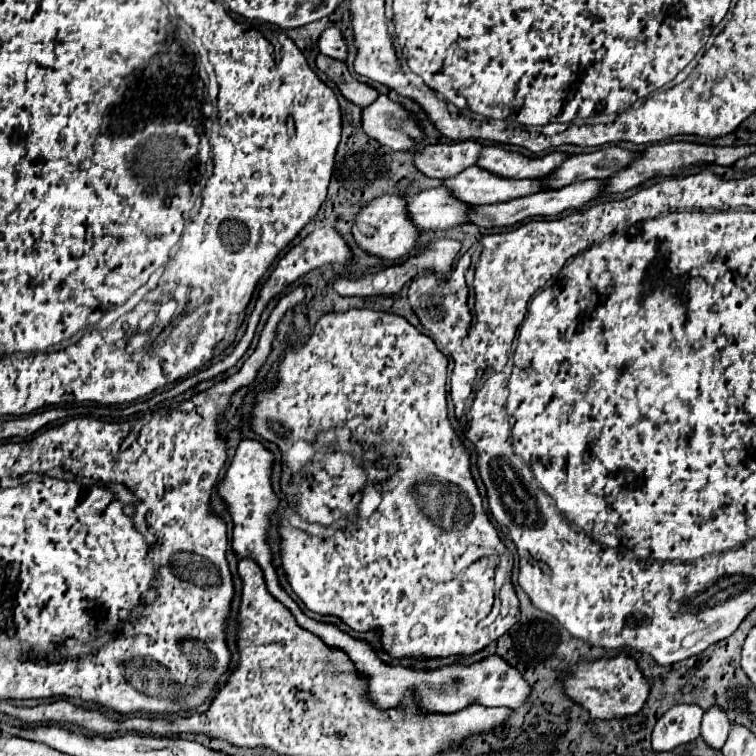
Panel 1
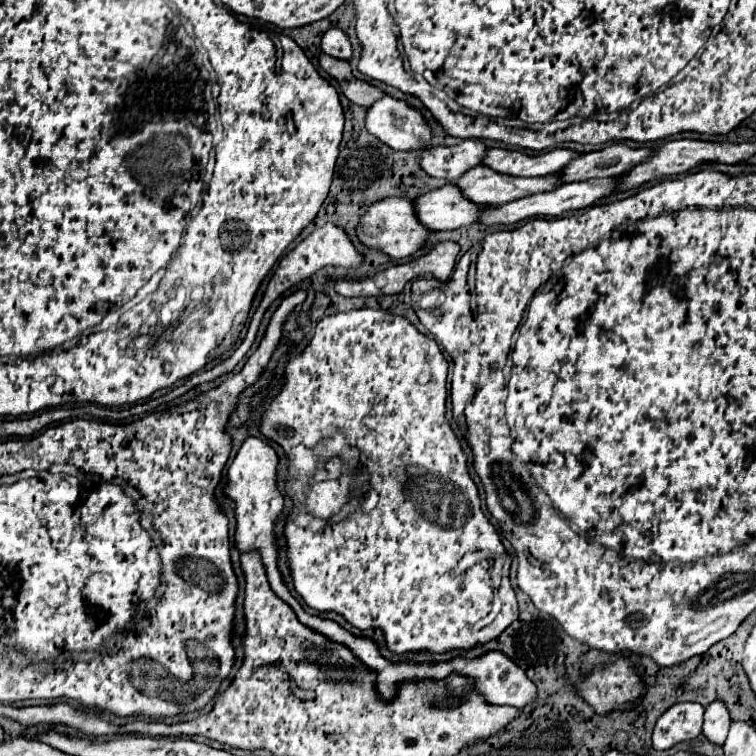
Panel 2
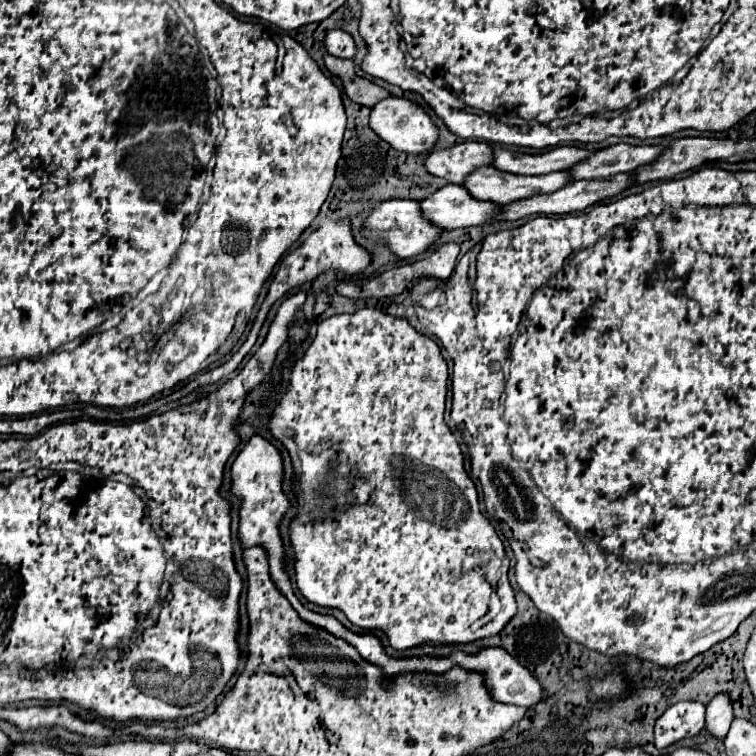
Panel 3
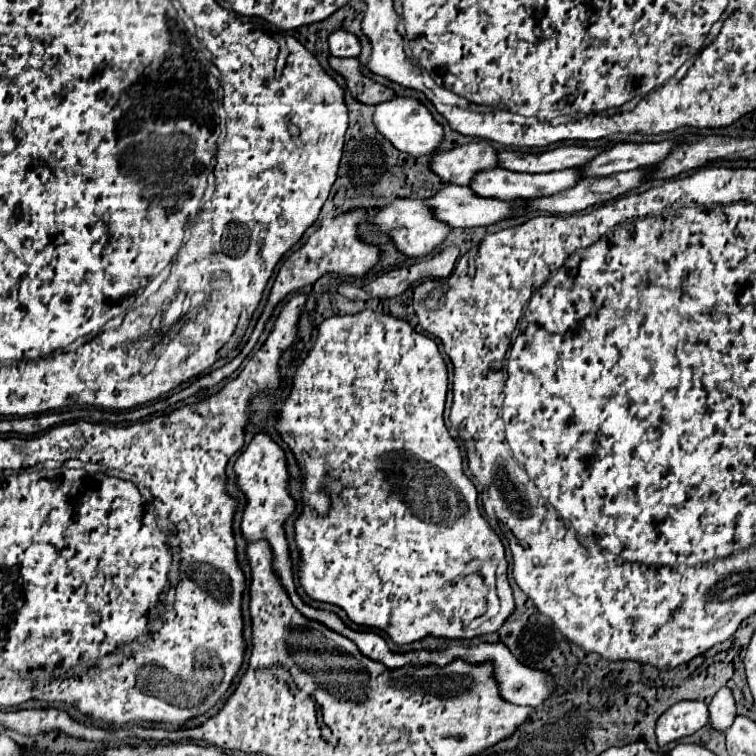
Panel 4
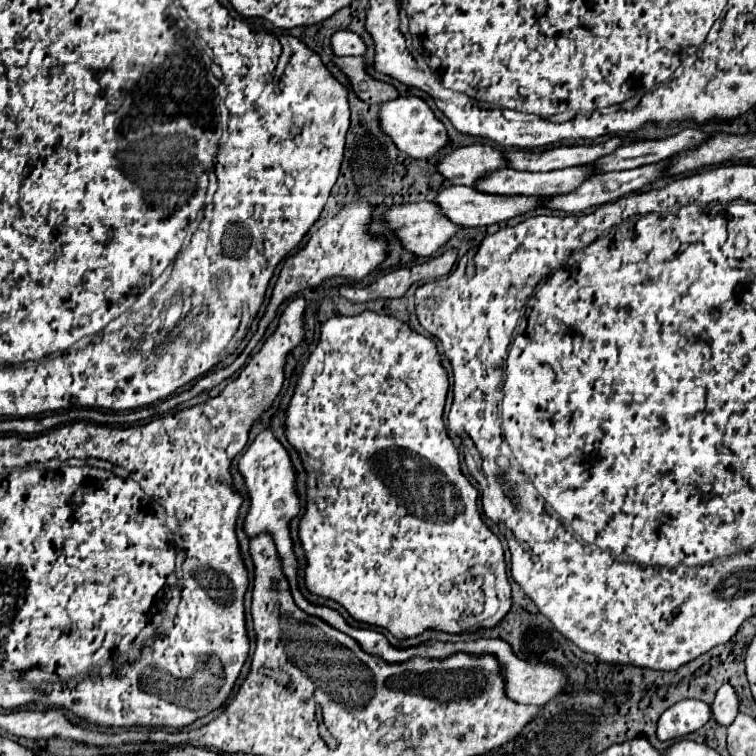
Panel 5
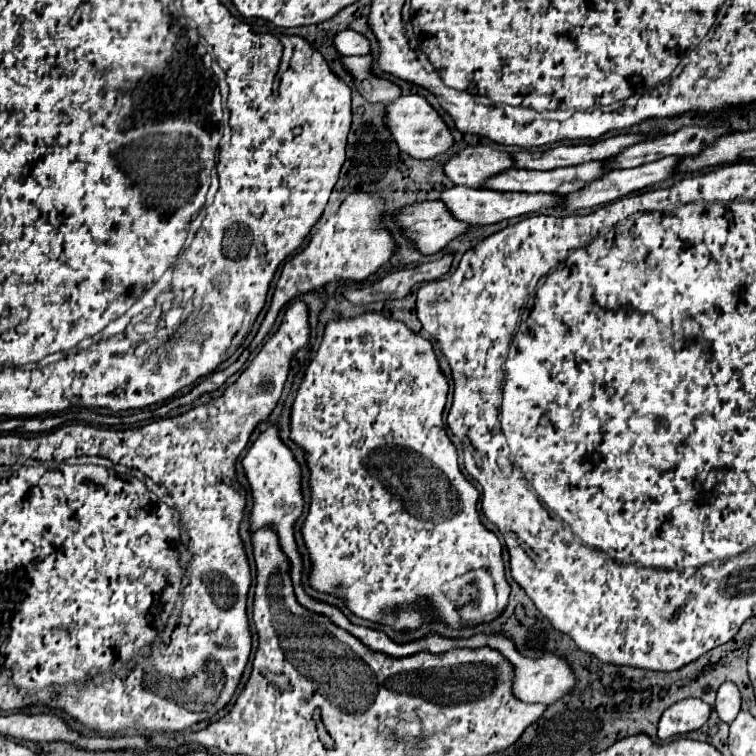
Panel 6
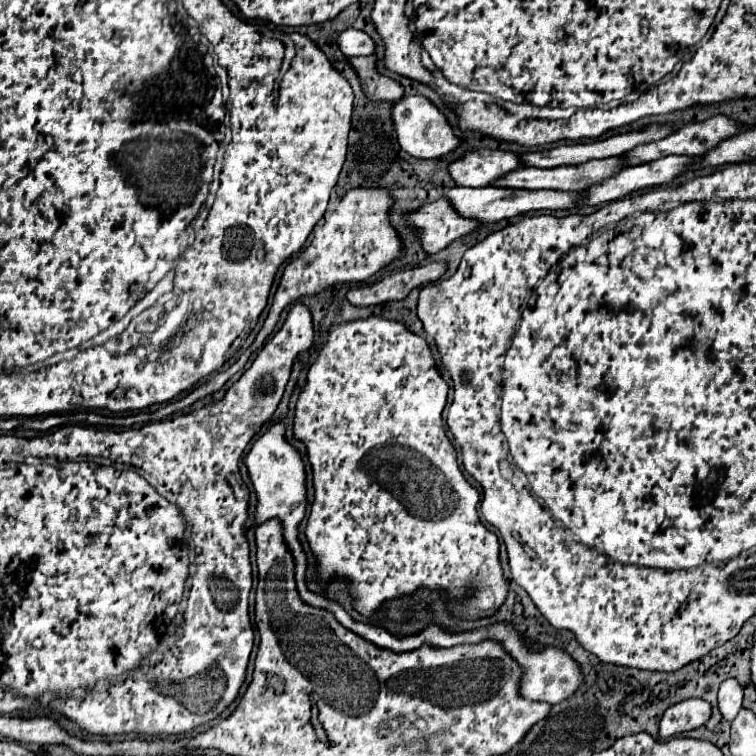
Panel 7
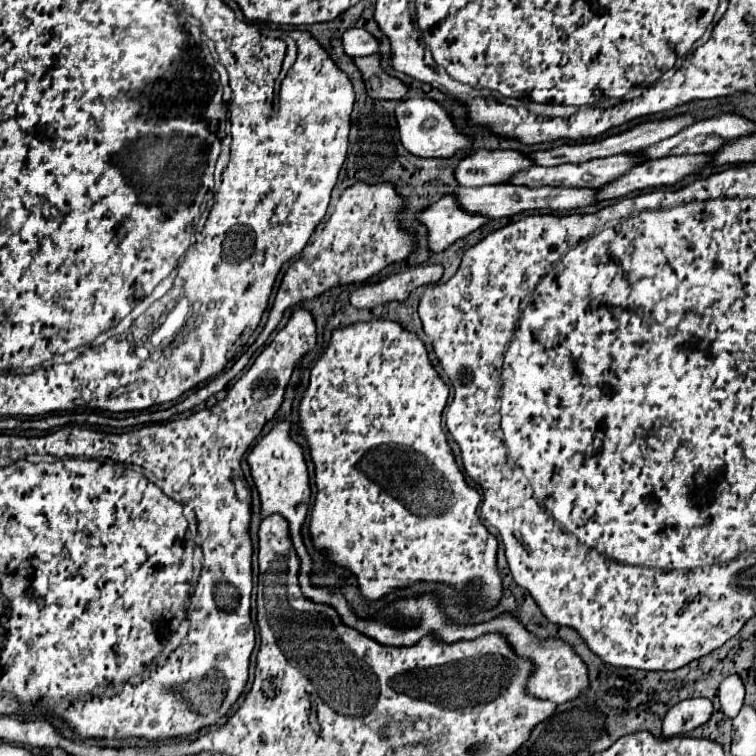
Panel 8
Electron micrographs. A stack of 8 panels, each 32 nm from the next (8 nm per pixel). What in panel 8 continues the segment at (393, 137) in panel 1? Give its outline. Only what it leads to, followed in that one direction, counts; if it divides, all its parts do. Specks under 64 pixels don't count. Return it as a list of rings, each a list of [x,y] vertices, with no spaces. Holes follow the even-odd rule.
[[[404,98],[404,102],[400,102],[396,106],[396,124],[398,124],[398,134],[400,134],[400,142],[404,144],[404,148],[408,152],[412,152],[414,156],[420,158],[436,158],[436,156],[446,156],[448,154],[456,154],[462,148],[468,148],[472,142],[468,136],[464,136],[462,132],[458,132],[450,120],[450,116],[446,114],[446,110],[436,104],[430,98]]]

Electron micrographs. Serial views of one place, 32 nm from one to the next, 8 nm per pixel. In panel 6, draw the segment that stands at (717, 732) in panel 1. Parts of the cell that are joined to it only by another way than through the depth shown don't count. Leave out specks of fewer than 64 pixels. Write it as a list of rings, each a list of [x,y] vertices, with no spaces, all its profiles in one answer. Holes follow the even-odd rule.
[[[724,682],[720,686],[716,702],[714,702],[714,710],[716,710],[718,718],[726,724],[730,724],[738,716],[738,712],[740,712],[740,692],[738,692],[736,684]]]

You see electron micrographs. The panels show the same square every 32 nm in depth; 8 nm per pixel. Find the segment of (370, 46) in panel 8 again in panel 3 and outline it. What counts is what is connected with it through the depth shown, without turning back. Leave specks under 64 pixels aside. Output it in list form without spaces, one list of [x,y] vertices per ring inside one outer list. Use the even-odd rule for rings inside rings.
[[[330,30],[324,38],[324,46],[326,46],[328,54],[332,54],[336,58],[352,58],[356,54],[354,40],[344,30]]]

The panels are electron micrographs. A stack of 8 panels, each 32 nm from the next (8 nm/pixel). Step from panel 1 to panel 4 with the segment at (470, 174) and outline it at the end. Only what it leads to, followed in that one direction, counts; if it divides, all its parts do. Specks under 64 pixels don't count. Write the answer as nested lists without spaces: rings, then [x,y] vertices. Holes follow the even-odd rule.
[[[490,168],[486,172],[478,172],[472,176],[472,192],[484,198],[496,200],[518,200],[518,198],[536,198],[536,196],[552,196],[560,190],[572,188],[580,180],[576,168],[548,172],[548,174],[520,174],[502,168]]]

